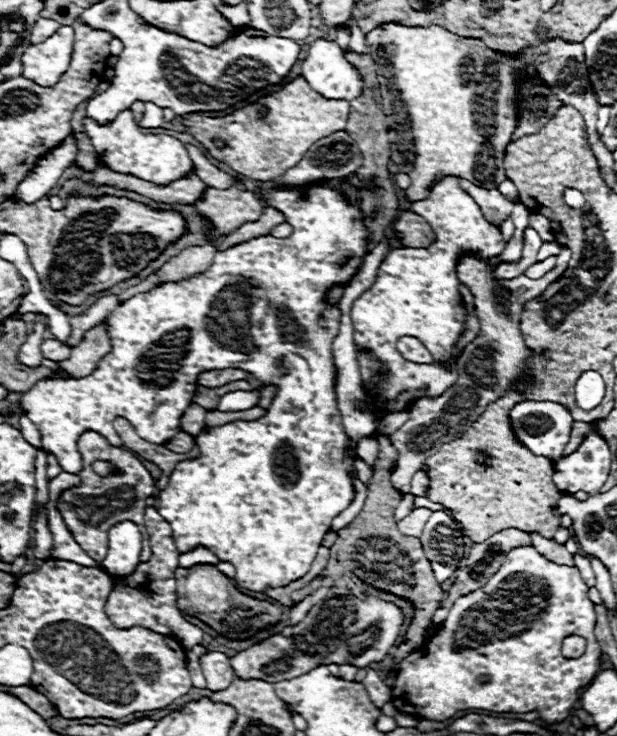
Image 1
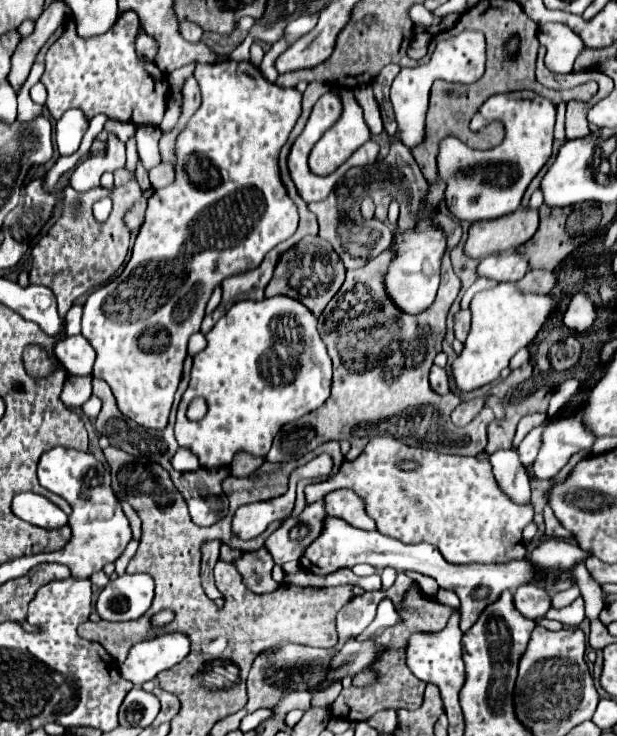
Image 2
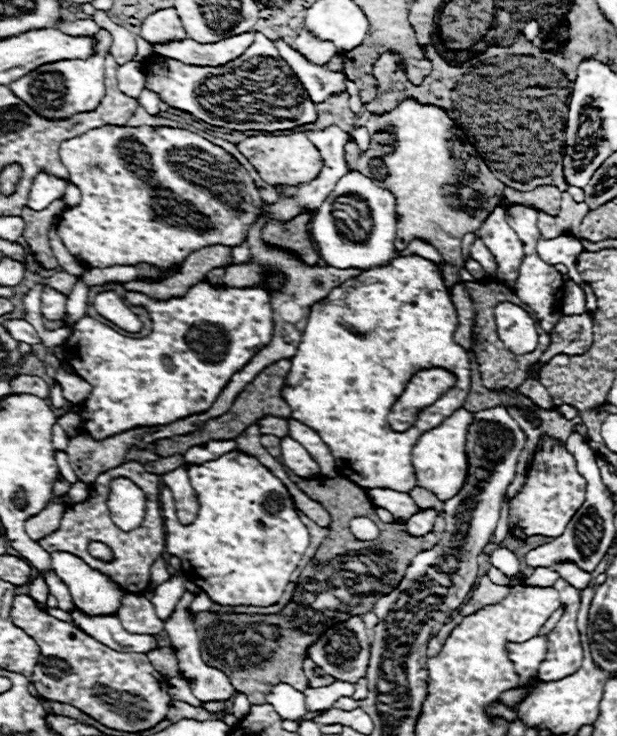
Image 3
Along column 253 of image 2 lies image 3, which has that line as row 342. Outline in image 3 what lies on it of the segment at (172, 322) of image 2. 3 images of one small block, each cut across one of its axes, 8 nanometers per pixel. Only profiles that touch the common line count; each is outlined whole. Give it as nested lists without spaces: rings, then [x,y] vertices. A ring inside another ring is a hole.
[[[198,282],[194,286],[188,288],[188,292],[182,296],[182,298],[170,298],[170,300],[156,300],[156,298],[150,298],[146,294],[134,294],[134,304],[136,306],[146,306],[148,312],[150,312],[150,318],[154,322],[152,326],[152,332],[146,336],[146,338],[124,338],[122,334],[116,334],[112,328],[108,328],[106,324],[90,318],[90,316],[84,316],[80,318],[74,326],[72,326],[72,334],[70,338],[64,342],[64,360],[76,370],[78,376],[82,376],[86,382],[90,382],[94,386],[94,392],[86,398],[86,402],[82,404],[80,408],[80,432],[88,434],[90,438],[94,440],[104,440],[108,436],[114,436],[114,434],[120,434],[124,430],[132,430],[136,426],[164,426],[168,422],[174,422],[174,420],[180,420],[188,414],[194,414],[194,412],[204,412],[208,406],[212,406],[212,402],[218,398],[220,390],[226,386],[228,378],[240,370],[240,366],[244,366],[244,362],[250,362],[250,358],[260,350],[264,348],[272,334],[274,334],[274,320],[272,320],[272,306],[270,306],[270,296],[264,288],[258,288],[258,286],[250,286],[250,288],[224,288],[224,286],[212,286],[208,282]],[[104,358],[104,360],[102,360]],[[130,362],[130,364],[128,364]],[[148,366],[156,366],[152,372],[146,370]],[[98,382],[98,384],[96,384]]]

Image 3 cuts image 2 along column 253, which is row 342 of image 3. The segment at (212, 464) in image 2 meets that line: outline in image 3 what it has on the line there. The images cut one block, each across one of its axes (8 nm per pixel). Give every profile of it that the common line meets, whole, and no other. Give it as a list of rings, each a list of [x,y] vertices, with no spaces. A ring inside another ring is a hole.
[[[418,254],[398,256],[388,266],[366,270],[364,274],[344,282],[344,286],[332,290],[324,302],[312,306],[308,326],[286,376],[284,398],[292,410],[292,418],[314,428],[328,444],[342,476],[348,476],[362,488],[392,488],[396,492],[410,492],[418,486],[416,472],[410,462],[412,446],[424,432],[440,426],[444,418],[462,408],[470,390],[468,352],[452,340],[456,326],[458,312],[440,268]],[[430,366],[452,370],[456,374],[454,388],[444,392],[435,407],[424,408],[410,430],[394,432],[387,420],[390,406],[404,390],[408,378],[416,370]]]

